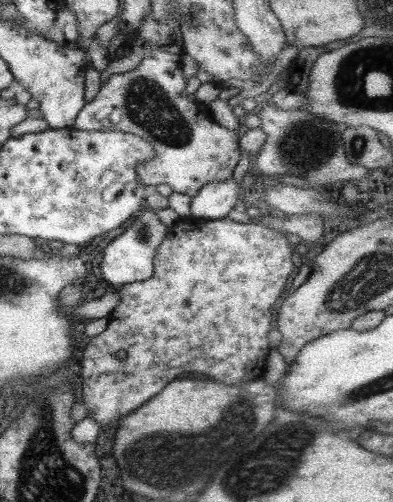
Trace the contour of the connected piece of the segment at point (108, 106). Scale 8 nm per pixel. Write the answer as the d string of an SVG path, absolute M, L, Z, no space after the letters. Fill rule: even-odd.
M150 49L143 54L140 62L132 70L111 74L103 86L99 87L94 98L86 102L76 116L74 127L81 131L98 131L99 133L128 133L143 138L151 144L153 157L137 164L135 172L141 183L147 186L167 184L172 192L185 196L195 196L199 188L209 182L231 179L239 151L238 134L215 124L208 110L208 105L197 103L192 96L185 95L185 78L181 73L182 63L179 51L160 51Z

